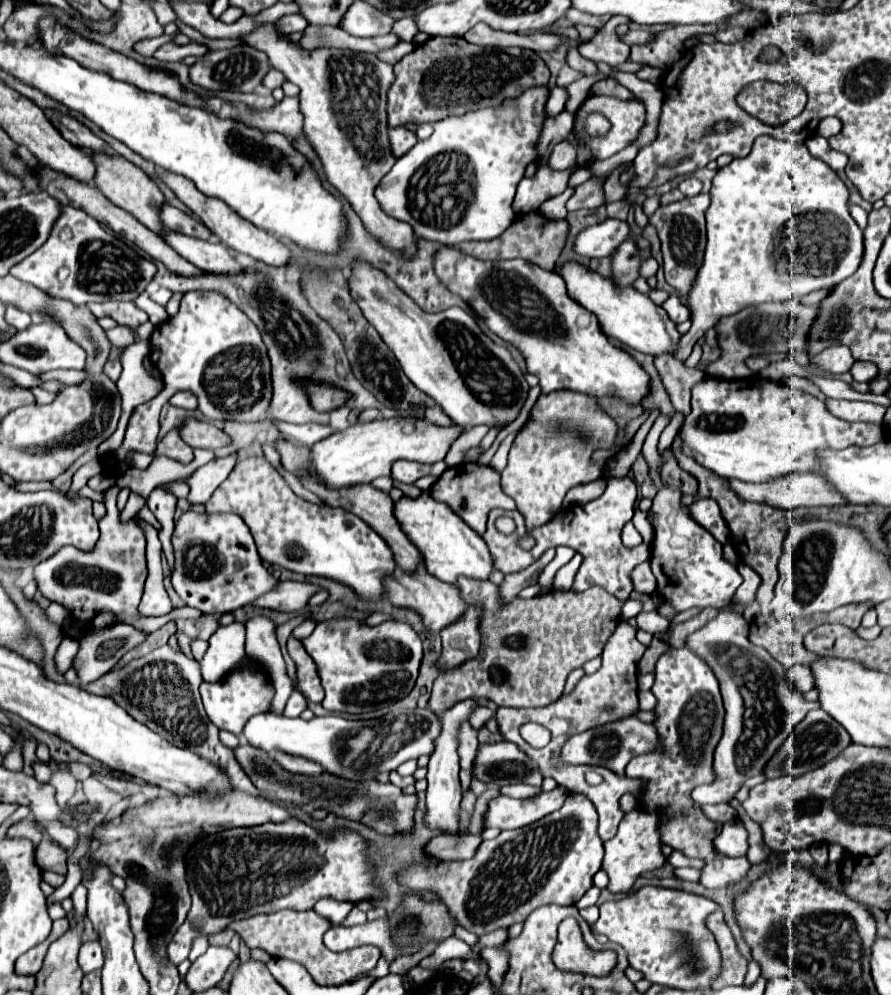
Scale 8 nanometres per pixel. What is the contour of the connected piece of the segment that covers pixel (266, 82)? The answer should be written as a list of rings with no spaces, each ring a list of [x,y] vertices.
[[[271,68],[269,74],[267,74],[267,78],[263,78],[263,86],[267,86],[269,90],[275,90],[275,88],[281,88],[285,80],[287,80],[287,78],[285,78],[279,70]]]

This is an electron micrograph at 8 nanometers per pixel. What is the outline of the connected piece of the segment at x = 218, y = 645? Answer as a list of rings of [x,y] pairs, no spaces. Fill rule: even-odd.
[[[233,622],[221,626],[209,638],[209,650],[205,652],[201,664],[201,674],[205,682],[221,680],[227,670],[231,670],[245,656],[245,624]]]

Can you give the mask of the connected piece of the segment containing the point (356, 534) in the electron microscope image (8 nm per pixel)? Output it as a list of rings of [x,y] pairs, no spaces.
[[[247,456],[241,458],[237,462],[237,466],[233,468],[233,472],[229,474],[229,478],[213,492],[213,496],[209,498],[209,502],[205,504],[205,512],[207,514],[215,514],[215,512],[235,512],[239,514],[245,524],[251,528],[251,534],[255,538],[259,556],[271,564],[277,564],[281,568],[289,568],[297,574],[303,576],[327,576],[333,580],[339,580],[347,586],[353,586],[353,590],[361,596],[361,598],[371,598],[371,600],[379,600],[383,596],[383,574],[391,574],[395,570],[395,562],[393,562],[393,554],[387,546],[387,542],[377,536],[375,530],[371,530],[361,518],[357,518],[355,514],[341,510],[341,508],[331,508],[325,504],[311,504],[303,498],[299,498],[283,480],[283,476],[275,470],[275,466],[271,466],[263,456]]]

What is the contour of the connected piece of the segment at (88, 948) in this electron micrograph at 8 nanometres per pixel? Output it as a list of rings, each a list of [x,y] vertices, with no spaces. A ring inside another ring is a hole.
[[[83,942],[79,950],[79,966],[85,974],[103,966],[103,952],[99,942]]]

